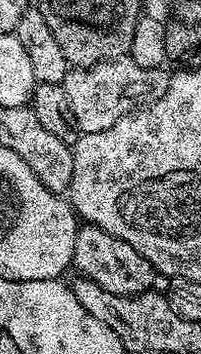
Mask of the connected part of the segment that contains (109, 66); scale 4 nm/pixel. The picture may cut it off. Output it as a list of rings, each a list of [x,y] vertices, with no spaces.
[[[128,57],[108,59],[94,67],[74,67],[69,70],[64,82],[65,93],[78,132],[82,135],[103,133],[103,129],[111,129],[115,121],[167,90],[169,75],[163,72],[155,67],[135,65],[135,61]]]

